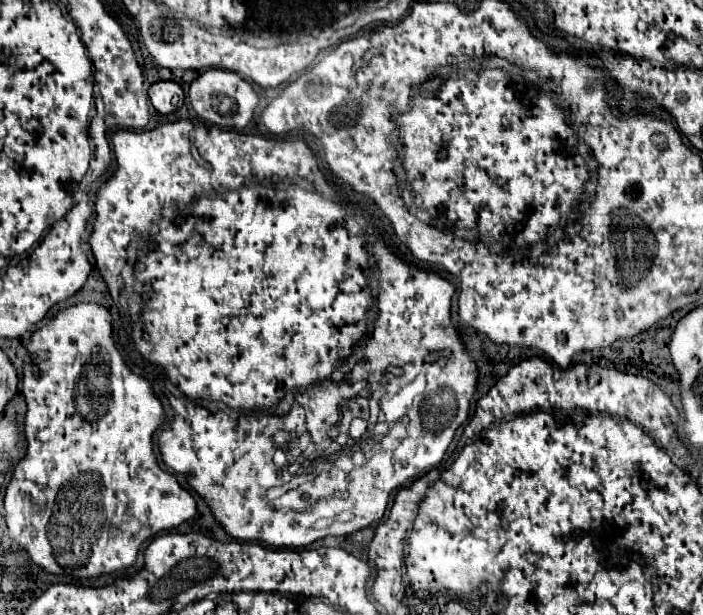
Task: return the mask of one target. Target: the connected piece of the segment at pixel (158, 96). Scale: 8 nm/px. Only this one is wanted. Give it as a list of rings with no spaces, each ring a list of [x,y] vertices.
[[[159,81],[151,85],[149,99],[161,115],[169,115],[183,105],[183,89],[175,81]]]

